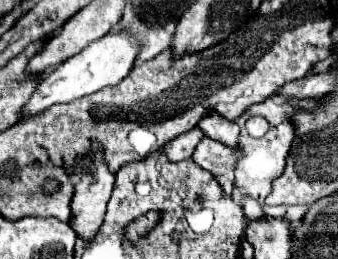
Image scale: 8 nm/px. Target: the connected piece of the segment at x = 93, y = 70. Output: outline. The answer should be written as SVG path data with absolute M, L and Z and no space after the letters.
M113 32L103 36L101 40L95 40L93 44L89 44L89 48L79 52L77 56L65 60L65 64L55 68L49 76L43 76L43 80L39 82L27 104L21 108L21 118L37 116L47 108L51 108L53 104L69 104L83 96L95 94L107 86L119 84L131 72L135 54L137 54L137 42L125 32Z

